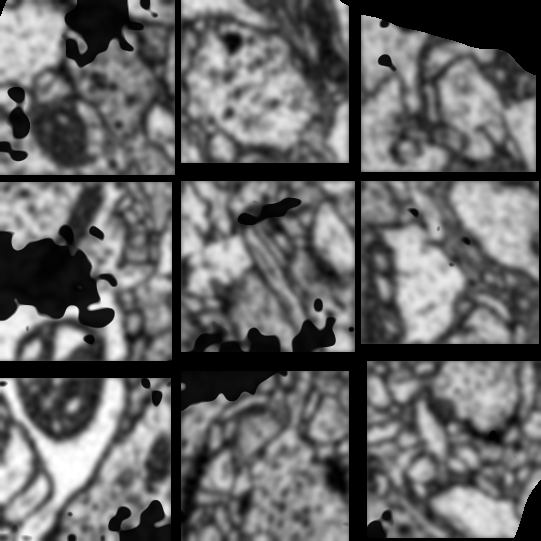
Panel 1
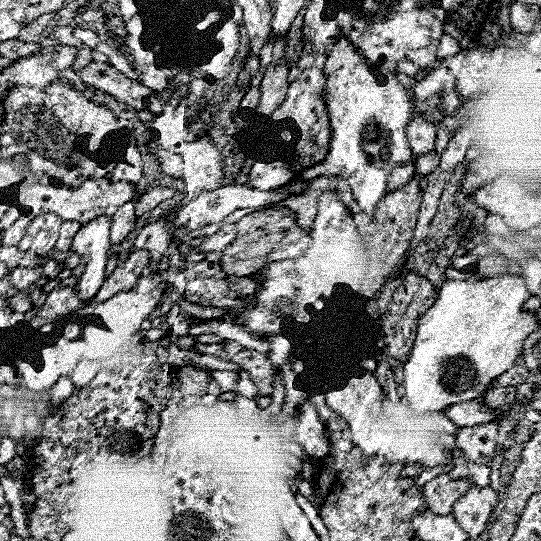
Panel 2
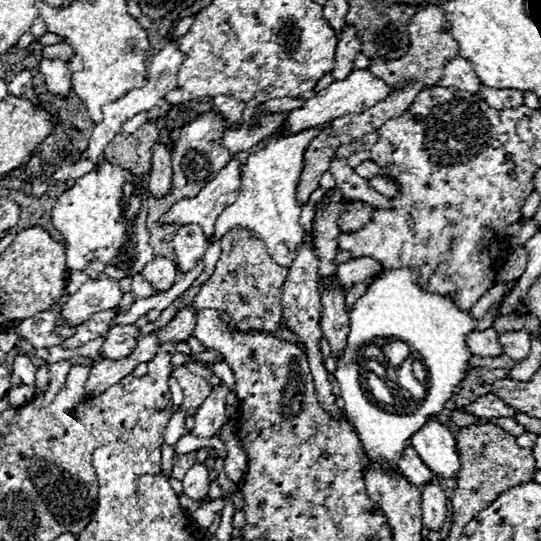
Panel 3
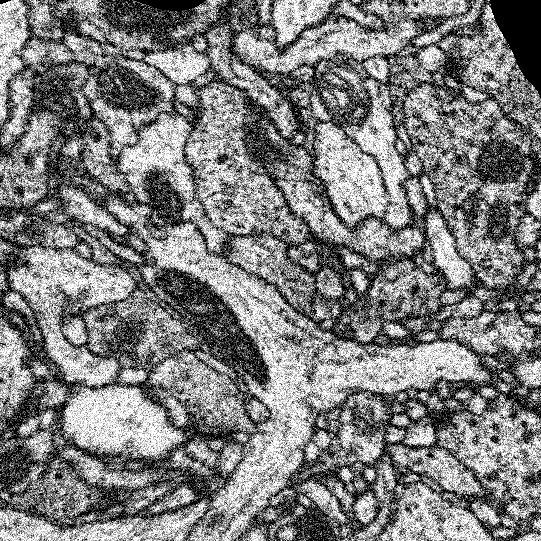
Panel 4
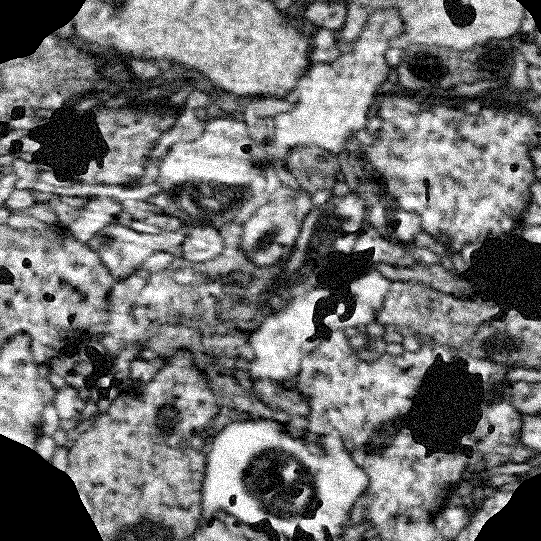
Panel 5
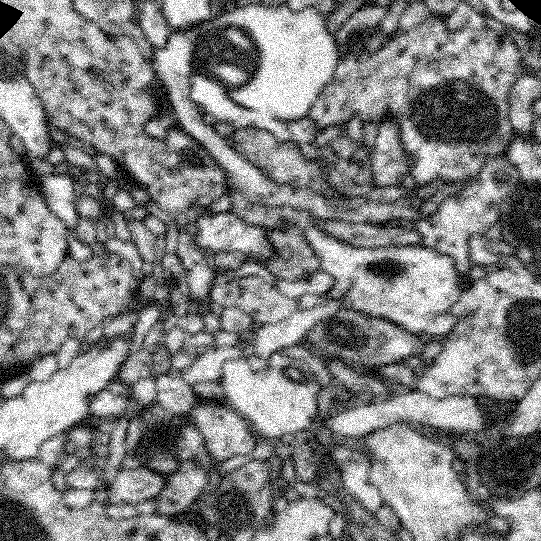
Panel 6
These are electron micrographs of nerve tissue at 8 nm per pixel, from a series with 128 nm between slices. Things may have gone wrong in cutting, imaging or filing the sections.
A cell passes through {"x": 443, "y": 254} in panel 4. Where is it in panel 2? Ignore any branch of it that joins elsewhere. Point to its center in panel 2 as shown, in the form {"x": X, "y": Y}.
{"x": 93, "y": 240}

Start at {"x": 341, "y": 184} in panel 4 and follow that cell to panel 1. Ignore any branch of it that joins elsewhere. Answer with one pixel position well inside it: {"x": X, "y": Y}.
{"x": 407, "y": 300}

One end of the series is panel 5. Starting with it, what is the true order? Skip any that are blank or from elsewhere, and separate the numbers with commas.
5, 1, 3, 6, 2, 4

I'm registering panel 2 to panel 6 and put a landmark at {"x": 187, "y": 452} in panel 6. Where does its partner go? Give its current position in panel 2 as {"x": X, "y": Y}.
{"x": 89, "y": 209}

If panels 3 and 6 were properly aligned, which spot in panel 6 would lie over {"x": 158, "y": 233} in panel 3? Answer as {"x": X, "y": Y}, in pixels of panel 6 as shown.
{"x": 263, "y": 333}

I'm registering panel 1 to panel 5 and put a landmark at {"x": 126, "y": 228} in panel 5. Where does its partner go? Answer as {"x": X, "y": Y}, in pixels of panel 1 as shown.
{"x": 338, "y": 421}

